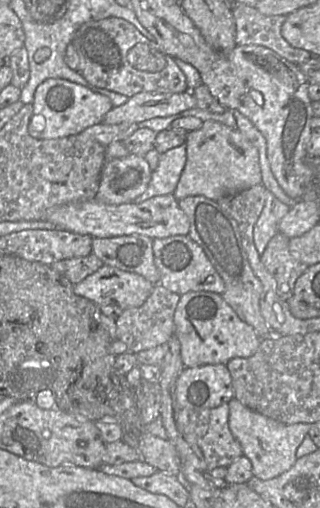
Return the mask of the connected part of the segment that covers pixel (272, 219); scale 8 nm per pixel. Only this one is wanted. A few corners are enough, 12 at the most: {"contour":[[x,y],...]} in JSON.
{"contour":[[266,190],[254,226],[254,243],[263,254],[290,207]]}

